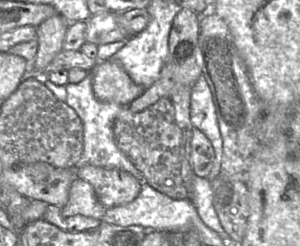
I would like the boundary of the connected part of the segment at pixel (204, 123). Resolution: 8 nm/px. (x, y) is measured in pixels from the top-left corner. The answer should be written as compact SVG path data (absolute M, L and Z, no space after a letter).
M203 75L199 77L192 87L190 119L193 127L201 130L210 140L214 148L214 164L207 177L208 181L212 182L221 172L223 139L217 120L212 93Z

